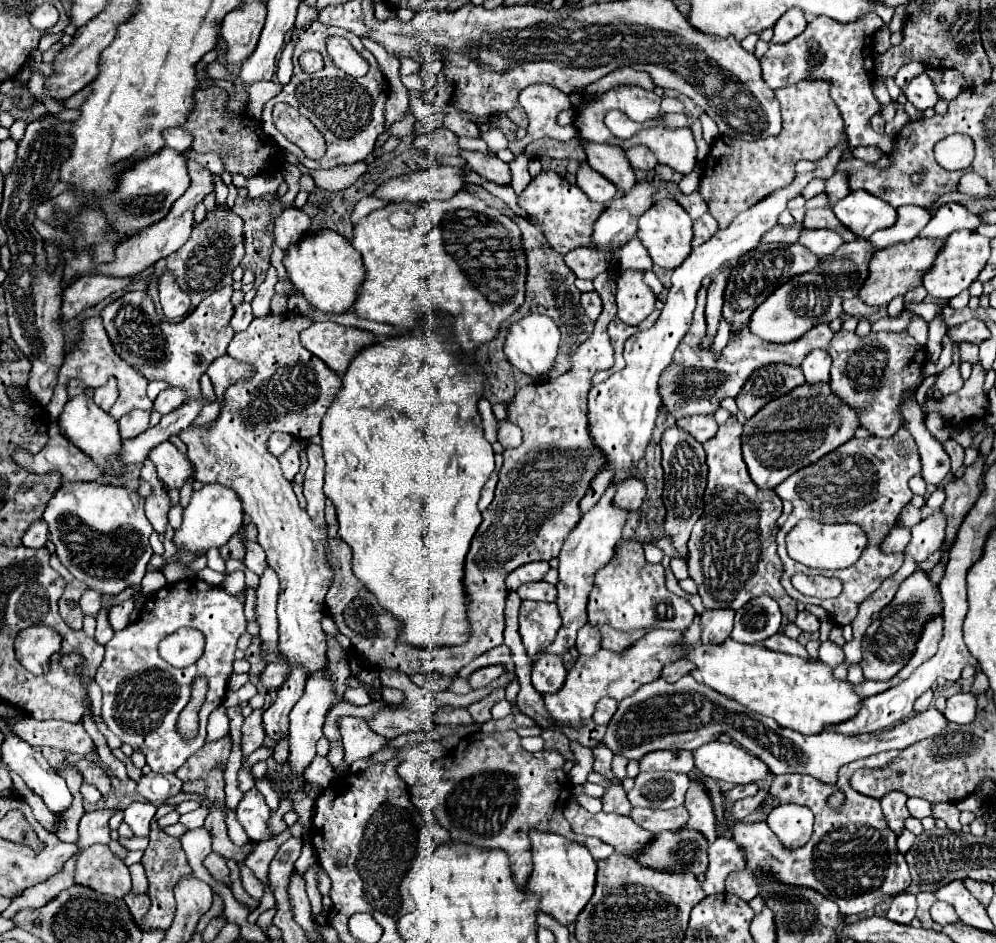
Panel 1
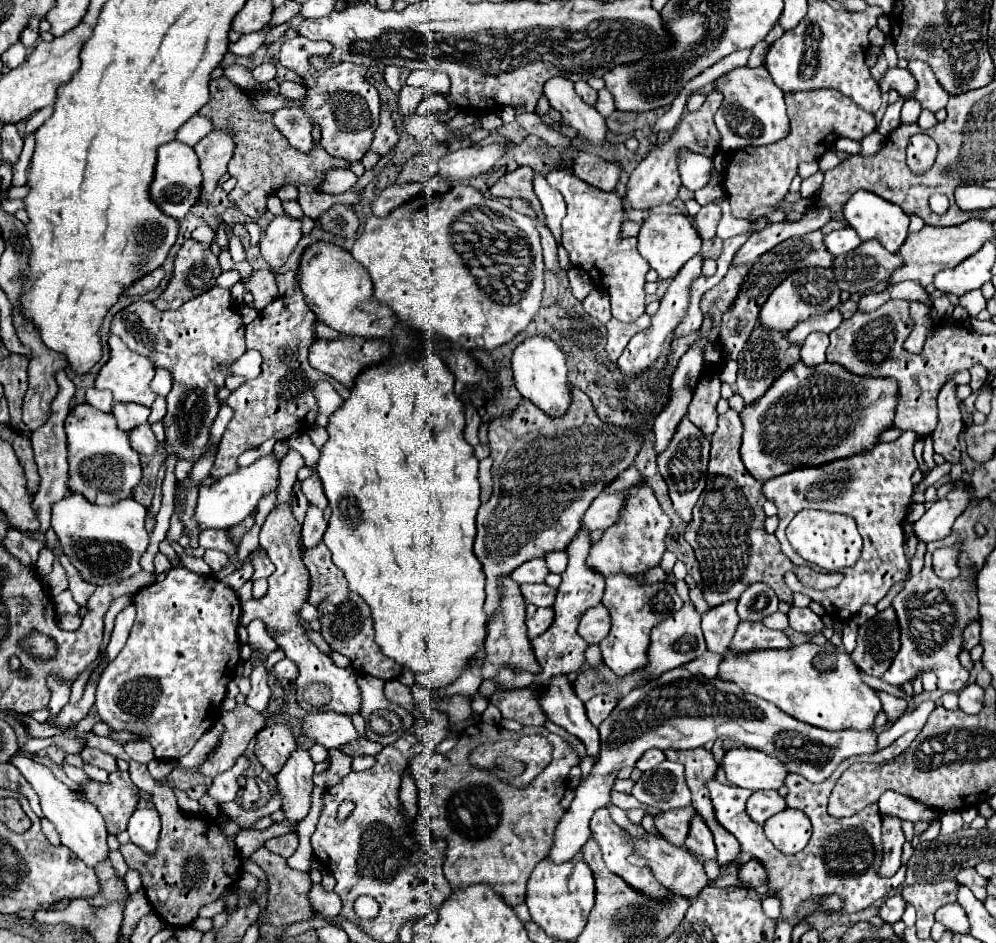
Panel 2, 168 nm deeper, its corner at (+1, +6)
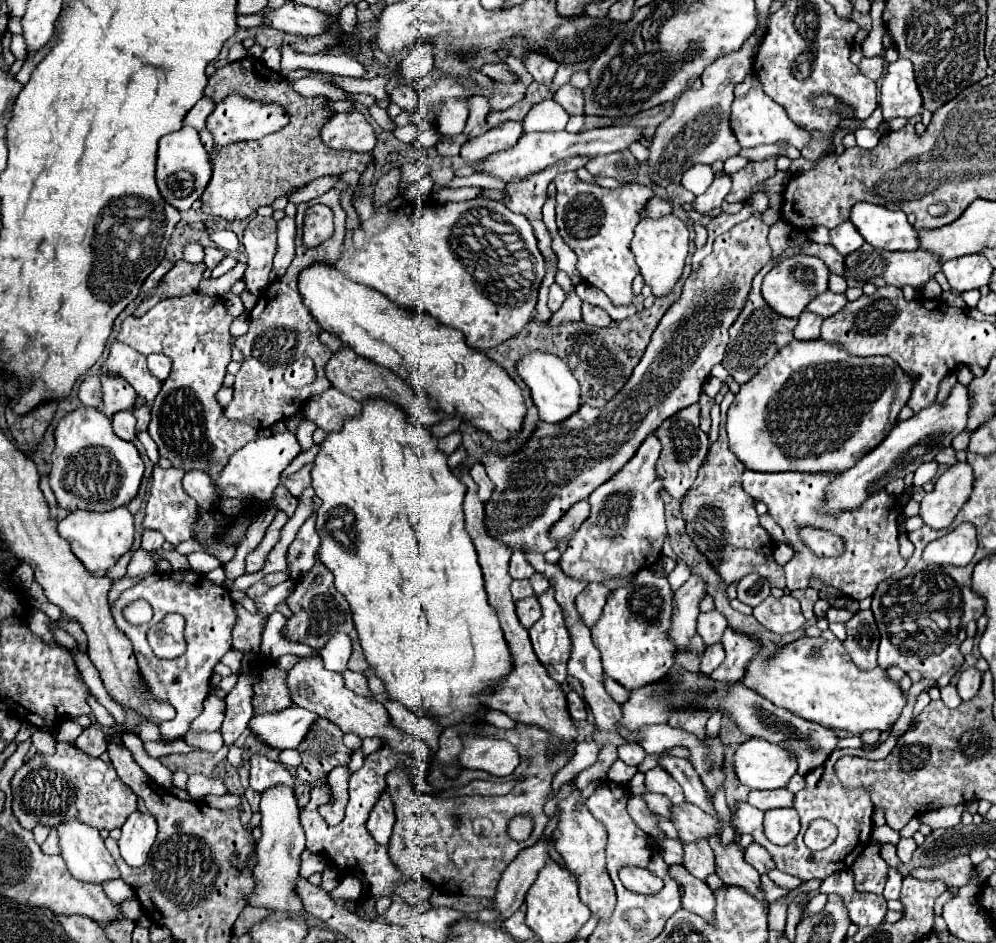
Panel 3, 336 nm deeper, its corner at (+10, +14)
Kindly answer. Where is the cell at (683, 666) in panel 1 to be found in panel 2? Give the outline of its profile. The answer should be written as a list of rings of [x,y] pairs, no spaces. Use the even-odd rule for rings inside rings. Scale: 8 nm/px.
[[[705,652],[701,658],[691,660],[691,662],[685,664],[683,668],[687,668],[687,670],[693,672],[693,674],[703,674],[703,676],[715,678],[715,676],[717,676],[717,670],[719,670],[719,662],[721,662],[721,656],[719,656],[719,654]]]

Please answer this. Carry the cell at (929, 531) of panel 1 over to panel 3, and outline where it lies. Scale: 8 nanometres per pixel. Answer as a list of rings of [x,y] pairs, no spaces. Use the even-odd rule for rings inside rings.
[[[958,462],[950,466],[938,480],[930,494],[926,494],[920,502],[920,516],[924,524],[930,528],[942,530],[948,528],[958,510],[970,498],[974,486],[972,466],[966,462]]]

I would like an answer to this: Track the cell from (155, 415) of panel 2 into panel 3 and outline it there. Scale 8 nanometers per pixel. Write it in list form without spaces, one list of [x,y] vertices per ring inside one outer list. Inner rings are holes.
[[[142,406],[138,410],[134,410],[134,416],[136,416],[136,434],[138,432],[144,432],[148,430],[148,424],[150,424],[150,408],[148,406]]]

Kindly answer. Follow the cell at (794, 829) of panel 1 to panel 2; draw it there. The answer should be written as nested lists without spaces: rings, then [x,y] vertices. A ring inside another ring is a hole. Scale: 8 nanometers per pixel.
[[[785,808],[765,822],[765,834],[777,850],[795,854],[797,850],[803,850],[811,838],[811,820],[801,810]]]

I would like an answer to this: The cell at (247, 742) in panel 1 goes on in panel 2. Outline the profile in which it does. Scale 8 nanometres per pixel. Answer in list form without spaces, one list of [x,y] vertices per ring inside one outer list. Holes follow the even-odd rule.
[[[241,754],[231,770],[223,772],[221,776],[217,776],[217,780],[213,780],[213,786],[209,788],[209,796],[211,796],[217,804],[235,800],[235,798],[237,798],[237,790],[239,790],[237,778],[239,778],[241,774],[245,774],[247,768],[249,768],[249,758],[247,758],[245,754]]]

